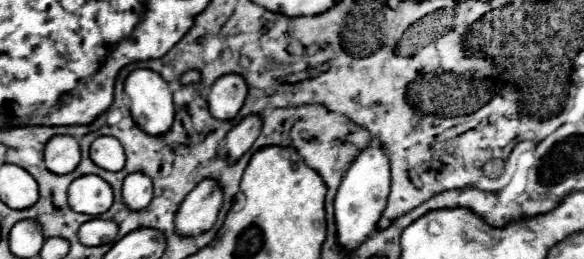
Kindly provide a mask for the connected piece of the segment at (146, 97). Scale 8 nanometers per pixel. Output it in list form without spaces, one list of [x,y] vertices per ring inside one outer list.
[[[134,69],[124,81],[124,93],[130,97],[130,113],[140,129],[150,135],[166,133],[174,121],[174,103],[170,85],[152,69]]]

